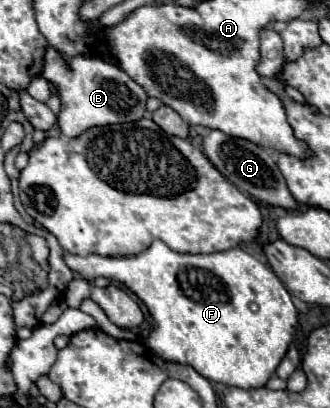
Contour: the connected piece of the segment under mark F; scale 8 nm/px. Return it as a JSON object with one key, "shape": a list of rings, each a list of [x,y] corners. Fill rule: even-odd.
{"shape":[[[155,240],[143,254],[133,258],[105,258],[99,254],[77,256],[65,252],[63,260],[67,266],[71,266],[71,270],[77,270],[87,280],[105,276],[109,280],[119,280],[129,290],[133,290],[145,302],[157,324],[145,344],[163,360],[195,366],[195,370],[199,370],[199,374],[203,374],[207,380],[223,382],[243,390],[261,388],[273,376],[275,368],[293,342],[297,328],[297,308],[289,292],[267,264],[253,260],[253,256],[243,248],[231,248],[213,254],[181,254],[171,250],[165,242]]]}

